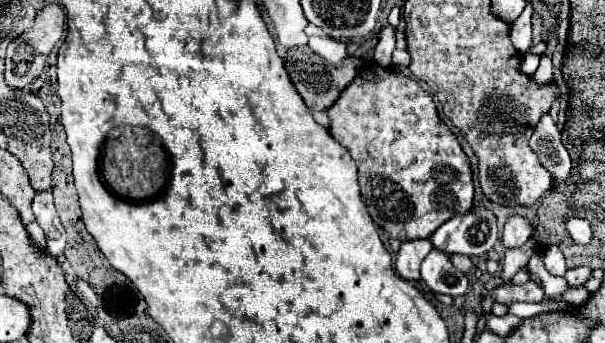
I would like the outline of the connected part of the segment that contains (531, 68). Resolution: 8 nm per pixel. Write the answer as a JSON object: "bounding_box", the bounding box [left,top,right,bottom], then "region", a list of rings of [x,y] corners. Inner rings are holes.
{"bounding_box":[519,53,539,75],"region":[[[525,53],[523,57],[521,57],[521,63],[519,63],[519,71],[523,73],[523,75],[533,75],[535,73],[535,69],[537,69],[537,65],[539,65],[539,55],[533,55],[533,53]]]}

